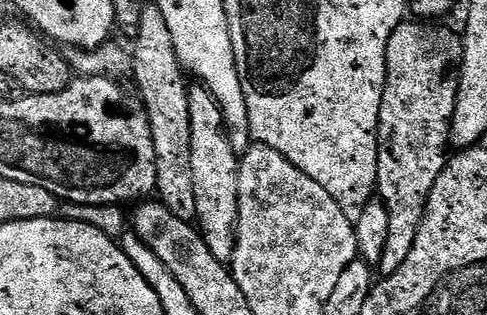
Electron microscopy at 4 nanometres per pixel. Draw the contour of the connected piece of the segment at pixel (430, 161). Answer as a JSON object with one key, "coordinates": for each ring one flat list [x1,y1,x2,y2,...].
{"coordinates":[[406,21,398,25,387,41,385,92,377,126,377,191,391,221,387,245,379,264,382,276,395,273,399,265,407,261,425,216,431,189,451,155,449,134,457,104,457,86,461,84,461,58,465,44,458,32,456,35,451,28,441,26,445,25,437,21]]}

